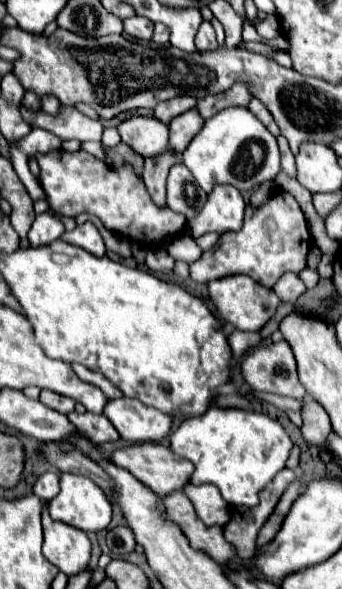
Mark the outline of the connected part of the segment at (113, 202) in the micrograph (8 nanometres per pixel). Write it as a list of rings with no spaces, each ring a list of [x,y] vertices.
[[[61,148],[49,154],[37,154],[35,158],[41,168],[39,182],[47,192],[51,210],[57,210],[65,216],[77,216],[81,212],[97,216],[107,230],[127,236],[145,248],[165,246],[187,224],[183,214],[173,212],[169,206],[161,208],[153,202],[143,184],[143,178],[137,176],[131,164],[109,168],[103,160],[85,150],[65,152]]]

